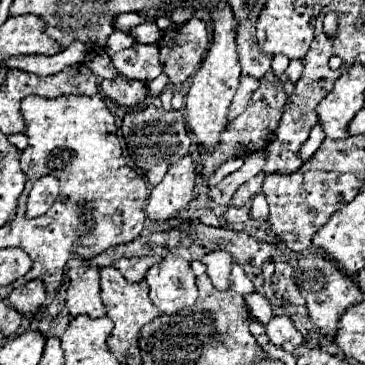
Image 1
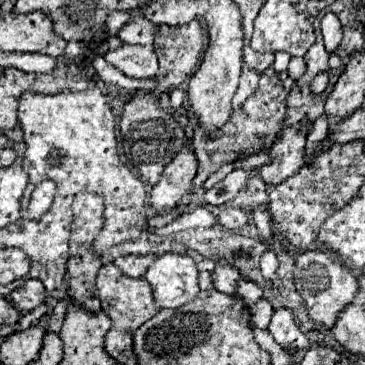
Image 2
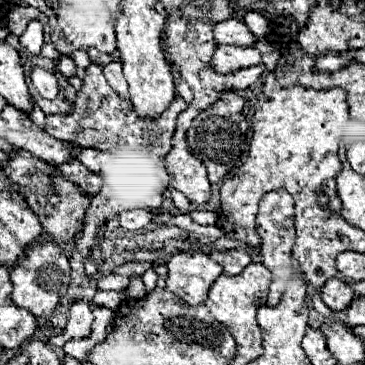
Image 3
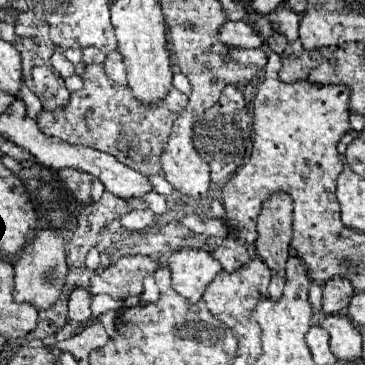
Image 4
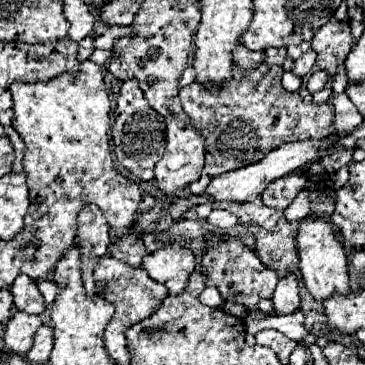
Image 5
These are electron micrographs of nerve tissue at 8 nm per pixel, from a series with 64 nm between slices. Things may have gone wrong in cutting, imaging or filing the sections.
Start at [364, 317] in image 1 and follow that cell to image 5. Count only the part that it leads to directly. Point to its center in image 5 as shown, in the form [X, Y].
[363, 310]

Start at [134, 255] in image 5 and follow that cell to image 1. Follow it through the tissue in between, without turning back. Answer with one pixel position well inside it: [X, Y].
[134, 270]

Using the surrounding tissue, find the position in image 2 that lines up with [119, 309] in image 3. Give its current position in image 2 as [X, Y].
[245, 309]

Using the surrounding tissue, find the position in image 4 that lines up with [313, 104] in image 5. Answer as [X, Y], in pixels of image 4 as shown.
[51, 104]

